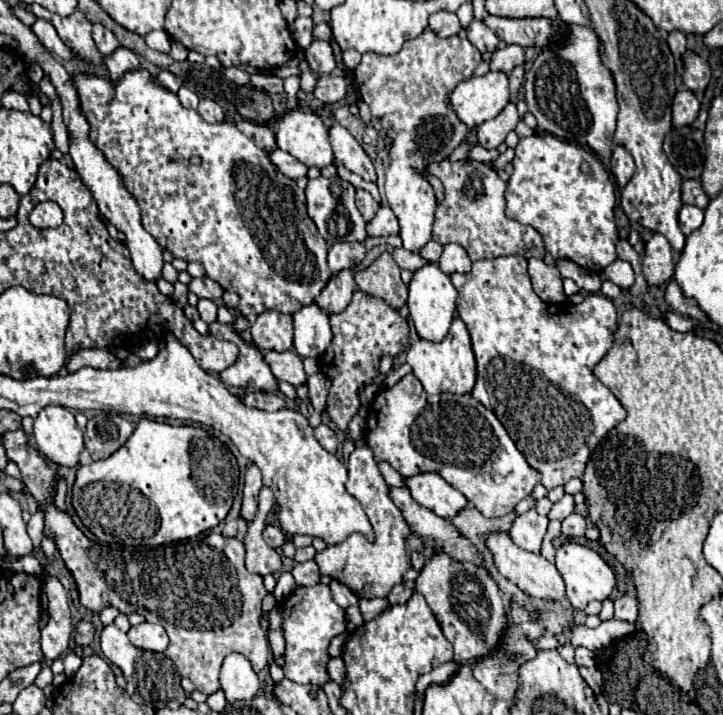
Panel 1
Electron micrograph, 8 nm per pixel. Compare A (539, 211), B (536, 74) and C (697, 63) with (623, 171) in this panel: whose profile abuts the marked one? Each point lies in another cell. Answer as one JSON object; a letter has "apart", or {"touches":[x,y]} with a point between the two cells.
{"A":{"touches":[612,178]},"B":{"touches":[611,154]},"C":"apart"}

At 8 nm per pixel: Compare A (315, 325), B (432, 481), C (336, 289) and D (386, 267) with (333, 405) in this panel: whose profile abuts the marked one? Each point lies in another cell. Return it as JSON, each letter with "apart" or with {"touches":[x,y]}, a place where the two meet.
{"A":{"touches":[332,333]},"B":"apart","C":{"touches":[346,306]},"D":{"touches":[377,297]}}

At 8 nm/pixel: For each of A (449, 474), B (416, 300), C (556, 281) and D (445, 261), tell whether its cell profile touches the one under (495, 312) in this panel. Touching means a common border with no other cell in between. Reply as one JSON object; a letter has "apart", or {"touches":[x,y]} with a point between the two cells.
{"A":{"touches":[508,435]},"B":{"touches":[457,294]},"C":{"touches":[532,286]},"D":{"touches":[463,272]}}

